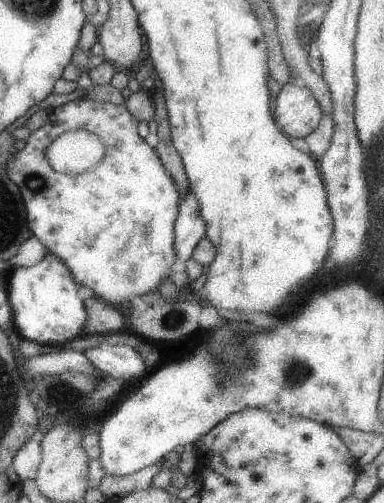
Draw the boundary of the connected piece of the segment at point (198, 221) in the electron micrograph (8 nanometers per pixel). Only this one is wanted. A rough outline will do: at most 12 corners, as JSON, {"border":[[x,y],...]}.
{"border":[[196,195],[179,199],[174,251],[178,258],[193,254],[205,236]]}

